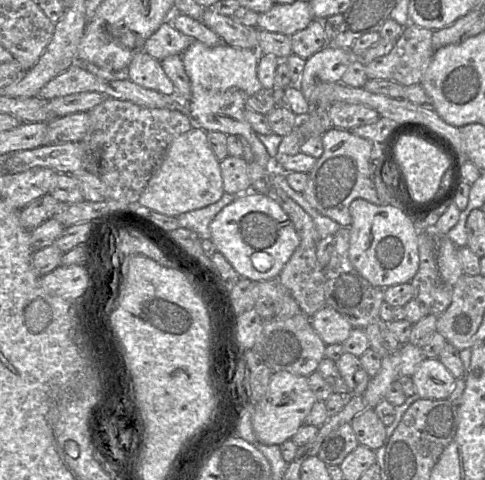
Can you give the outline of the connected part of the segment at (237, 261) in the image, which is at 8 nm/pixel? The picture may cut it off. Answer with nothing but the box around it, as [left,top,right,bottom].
[210,191,299,282]

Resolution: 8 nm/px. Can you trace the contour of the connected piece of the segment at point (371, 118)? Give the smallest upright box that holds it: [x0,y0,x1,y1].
[328,103,380,130]

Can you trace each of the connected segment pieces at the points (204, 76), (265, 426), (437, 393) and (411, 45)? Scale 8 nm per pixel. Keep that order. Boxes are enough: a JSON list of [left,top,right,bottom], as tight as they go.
[[181,41,272,167],[252,371,318,445],[411,358,455,399],[365,23,435,87]]

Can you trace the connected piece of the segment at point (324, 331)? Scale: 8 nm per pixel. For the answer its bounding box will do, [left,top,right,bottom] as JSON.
[311,306,353,345]

